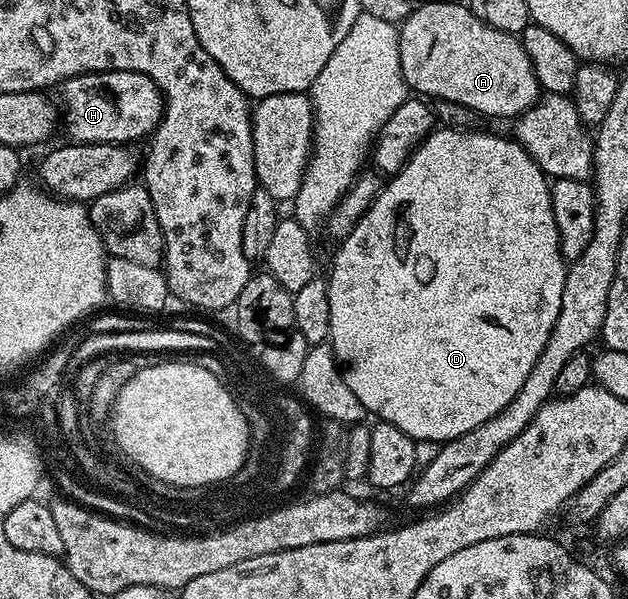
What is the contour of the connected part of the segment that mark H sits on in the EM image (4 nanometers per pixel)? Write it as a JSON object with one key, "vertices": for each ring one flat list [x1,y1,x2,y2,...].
{"vertices":[[110,69,104,73,82,73,62,82,61,121,67,124,72,142,84,145,127,145,150,138,163,118,163,93,153,79,137,71]]}

